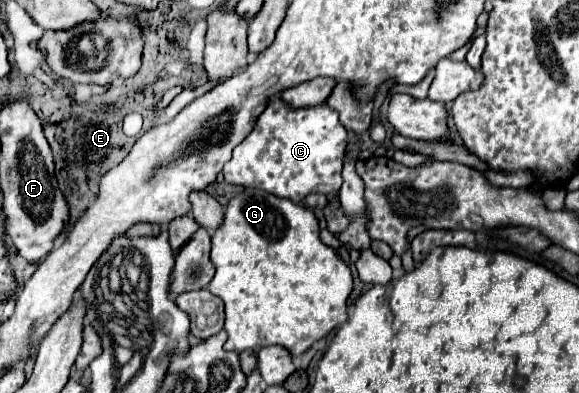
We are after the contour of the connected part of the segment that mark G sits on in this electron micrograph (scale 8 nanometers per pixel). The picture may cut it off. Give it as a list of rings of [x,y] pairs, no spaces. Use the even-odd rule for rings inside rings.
[[[242,188],[228,200],[224,222],[212,234],[210,260],[216,274],[208,284],[208,290],[220,296],[226,306],[226,350],[258,352],[258,348],[278,344],[290,350],[292,356],[298,356],[348,318],[346,300],[352,292],[350,268],[340,260],[334,248],[322,244],[318,218],[304,204],[258,192],[258,188]]]

